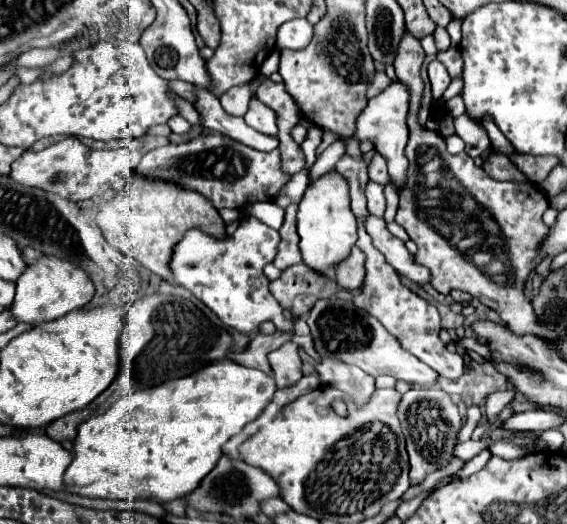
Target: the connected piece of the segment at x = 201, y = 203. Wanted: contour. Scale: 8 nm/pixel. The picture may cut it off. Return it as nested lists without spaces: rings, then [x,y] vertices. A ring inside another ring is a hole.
[[[144,176],[126,180],[126,184],[108,202],[100,204],[96,210],[96,222],[110,246],[146,266],[170,284],[174,284],[174,280],[168,270],[168,260],[174,244],[188,228],[202,228],[216,238],[226,236],[224,220],[208,198],[202,198],[202,194],[196,194],[184,186],[174,186],[174,182]]]

